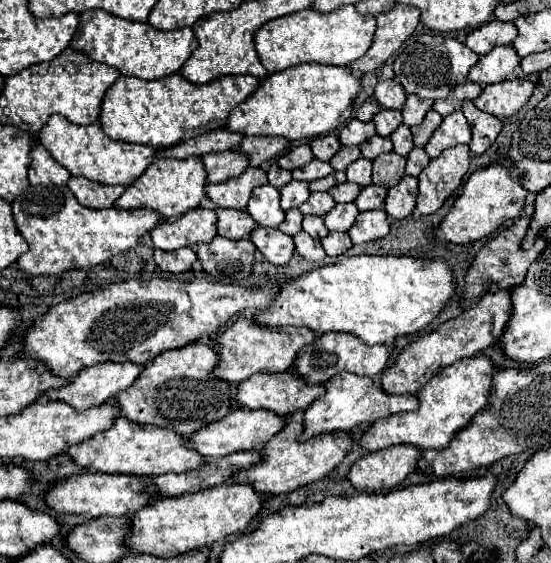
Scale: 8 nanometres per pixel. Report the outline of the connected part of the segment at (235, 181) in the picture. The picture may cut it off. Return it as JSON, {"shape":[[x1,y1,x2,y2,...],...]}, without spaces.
{"shape":[[248,167,242,175,232,177,224,183,212,183,206,187,206,193,212,203,218,207,230,209,246,209,252,189,268,183,266,171,262,167]]}

